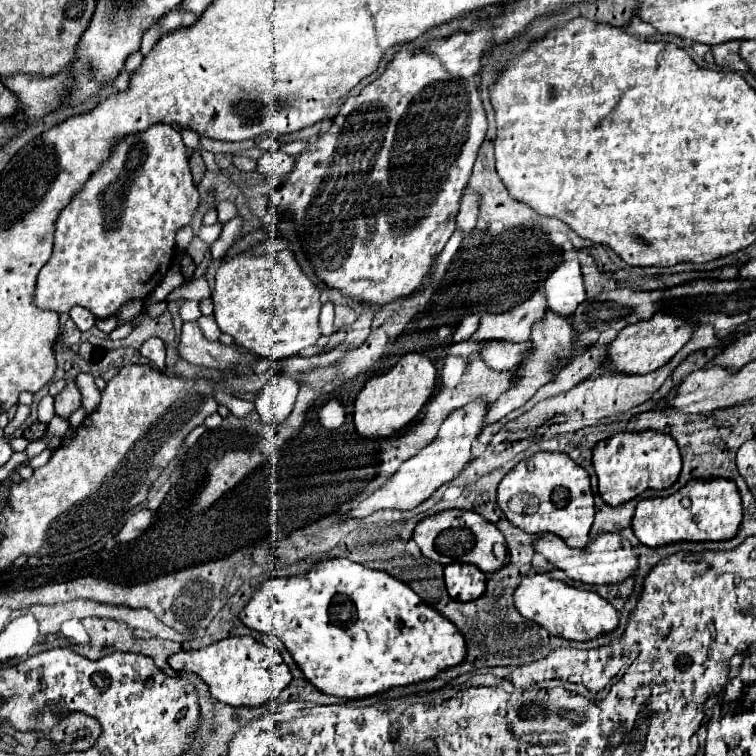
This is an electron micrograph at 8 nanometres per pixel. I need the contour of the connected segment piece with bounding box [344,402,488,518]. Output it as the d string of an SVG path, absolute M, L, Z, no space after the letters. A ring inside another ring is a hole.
M474 402L452 412L444 420L432 444L422 448L414 458L406 460L388 482L384 482L374 494L370 494L356 508L352 508L344 518L366 518L376 510L414 510L418 504L428 500L442 484L456 478L462 472L462 468L468 464L470 446L482 432L482 422L486 412L488 412L488 406L484 402Z

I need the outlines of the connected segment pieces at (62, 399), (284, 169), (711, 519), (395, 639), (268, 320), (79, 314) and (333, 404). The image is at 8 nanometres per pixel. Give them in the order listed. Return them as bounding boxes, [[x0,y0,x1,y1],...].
[[56,380,82,418],[256,150,294,176],[632,478,742,548],[240,558,466,700],[212,250,322,362],[70,306,96,332],[318,398,344,430]]

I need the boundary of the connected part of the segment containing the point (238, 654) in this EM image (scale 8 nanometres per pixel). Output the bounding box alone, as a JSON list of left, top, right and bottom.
[168,636,292,706]

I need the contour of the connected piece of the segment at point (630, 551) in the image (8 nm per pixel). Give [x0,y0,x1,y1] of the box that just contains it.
[534,534,638,584]

